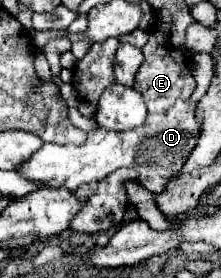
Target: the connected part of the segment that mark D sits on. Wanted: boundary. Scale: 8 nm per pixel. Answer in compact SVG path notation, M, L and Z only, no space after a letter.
M178 100L174 108L164 114L148 114L146 124L134 132L106 132L94 128L88 132L88 140L82 146L58 146L44 144L30 160L20 164L16 170L28 180L40 182L42 186L58 188L64 186L74 192L78 186L92 180L102 180L118 168L134 168L142 178L142 186L152 194L164 192L166 184L182 172L194 148L194 136L198 134L198 122L194 120L194 102Z

